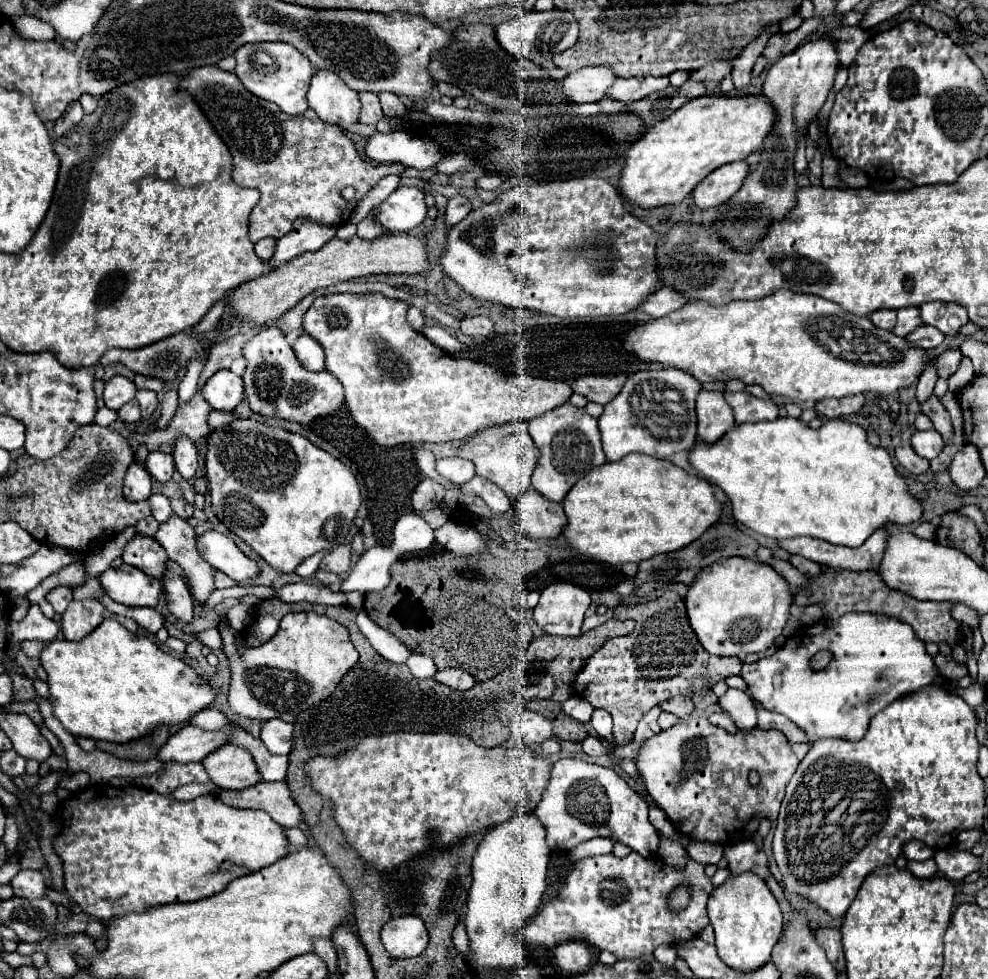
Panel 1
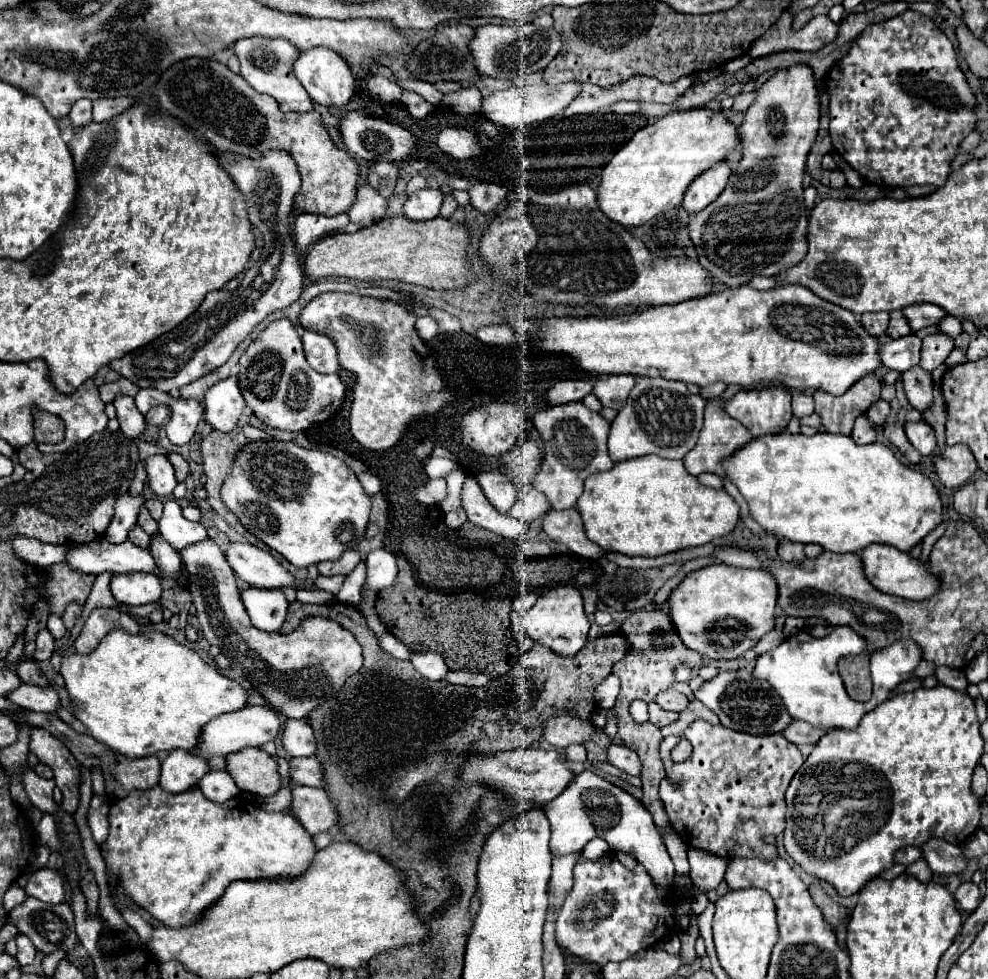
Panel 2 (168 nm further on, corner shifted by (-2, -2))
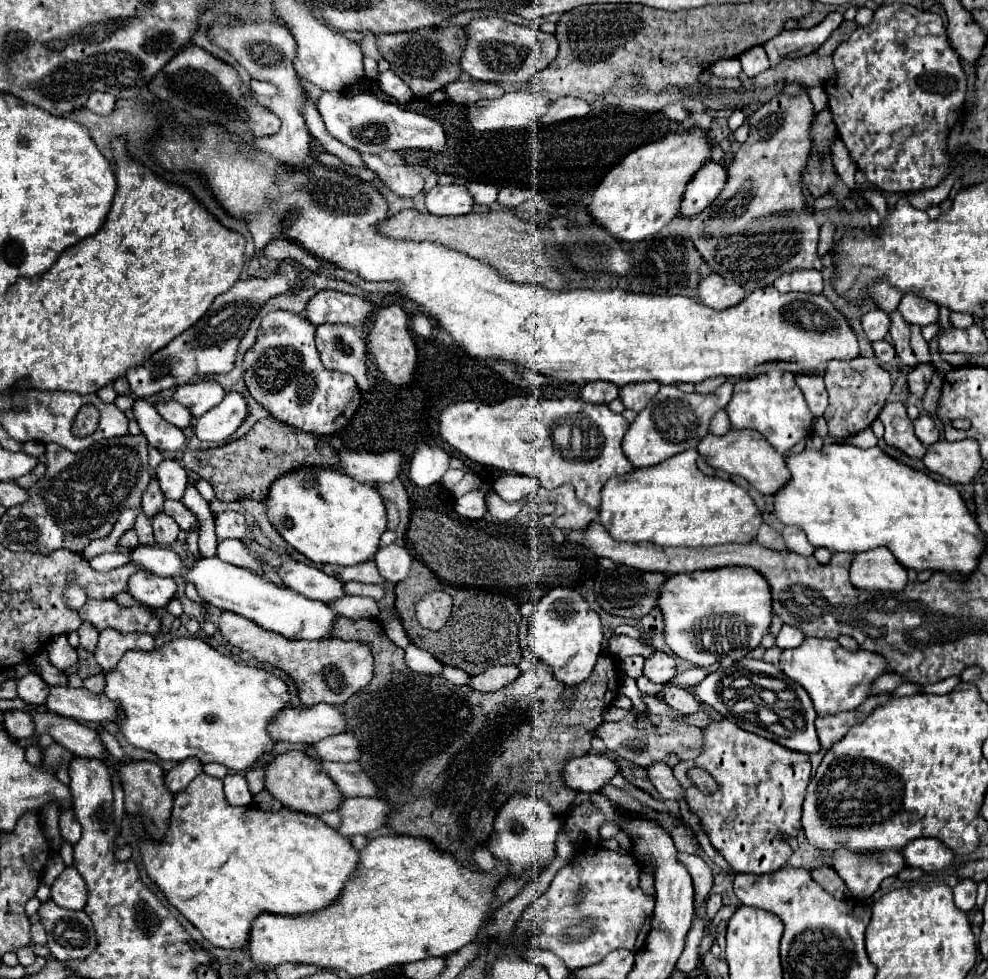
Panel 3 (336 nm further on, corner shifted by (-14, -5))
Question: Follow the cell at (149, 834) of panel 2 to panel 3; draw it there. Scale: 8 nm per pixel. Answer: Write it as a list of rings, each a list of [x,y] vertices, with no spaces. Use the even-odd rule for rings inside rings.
[[[206,774],[196,776],[184,792],[174,796],[172,820],[162,844],[148,840],[138,818],[132,816],[130,820],[140,838],[140,852],[148,876],[210,944],[226,950],[244,950],[254,918],[264,912],[300,916],[328,908],[334,904],[334,898],[340,898],[346,882],[360,864],[360,852],[352,846],[350,838],[338,836],[338,832],[320,818],[290,808],[282,808],[282,812],[264,812],[256,806],[230,806],[224,798],[222,780]]]

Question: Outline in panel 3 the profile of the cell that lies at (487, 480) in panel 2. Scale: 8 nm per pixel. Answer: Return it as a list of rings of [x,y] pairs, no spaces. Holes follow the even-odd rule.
[[[504,474],[494,482],[494,492],[504,498],[506,502],[516,502],[524,496],[530,496],[538,490],[538,480],[532,476],[520,476],[520,474]]]

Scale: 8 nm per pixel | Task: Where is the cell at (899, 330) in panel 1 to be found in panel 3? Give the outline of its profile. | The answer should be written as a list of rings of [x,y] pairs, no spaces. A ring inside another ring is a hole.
[[[896,310],[896,312],[890,312],[890,338],[894,342],[894,348],[896,348],[896,354],[898,358],[906,364],[906,366],[916,366],[916,356],[910,348],[910,326],[908,322],[902,320],[902,314]]]

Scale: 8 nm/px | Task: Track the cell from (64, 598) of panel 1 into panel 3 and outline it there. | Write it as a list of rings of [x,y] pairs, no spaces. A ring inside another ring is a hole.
[[[84,622],[80,628],[78,628],[78,634],[80,634],[80,646],[86,650],[86,652],[94,652],[94,648],[96,648],[96,644],[98,644],[98,630],[92,626],[92,624],[88,624],[88,622]]]

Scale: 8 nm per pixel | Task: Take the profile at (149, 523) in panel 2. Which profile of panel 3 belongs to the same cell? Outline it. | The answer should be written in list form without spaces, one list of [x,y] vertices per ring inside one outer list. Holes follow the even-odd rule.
[[[152,476],[152,482],[148,484],[148,490],[142,494],[142,512],[144,512],[148,518],[152,518],[152,516],[158,512],[158,508],[162,508],[162,504],[164,504],[162,490],[160,490],[156,478]]]

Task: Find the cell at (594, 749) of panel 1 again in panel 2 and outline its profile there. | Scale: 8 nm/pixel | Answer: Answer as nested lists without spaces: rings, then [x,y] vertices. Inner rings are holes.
[[[610,743],[610,747],[606,749],[606,757],[614,767],[618,767],[630,775],[640,775],[640,759],[632,749]]]

